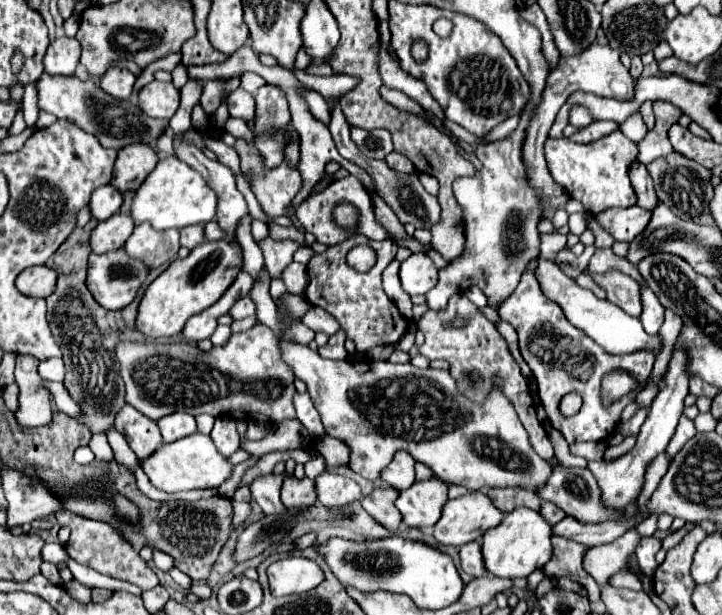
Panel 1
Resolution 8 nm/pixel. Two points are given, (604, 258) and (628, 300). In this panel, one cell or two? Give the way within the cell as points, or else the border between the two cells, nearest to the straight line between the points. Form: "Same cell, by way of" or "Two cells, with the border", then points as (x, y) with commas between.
Two cells, with the border (589, 275), (590, 273), (602, 274), (611, 271), (613, 268), (619, 268), (619, 270), (622, 270), (641, 283)

